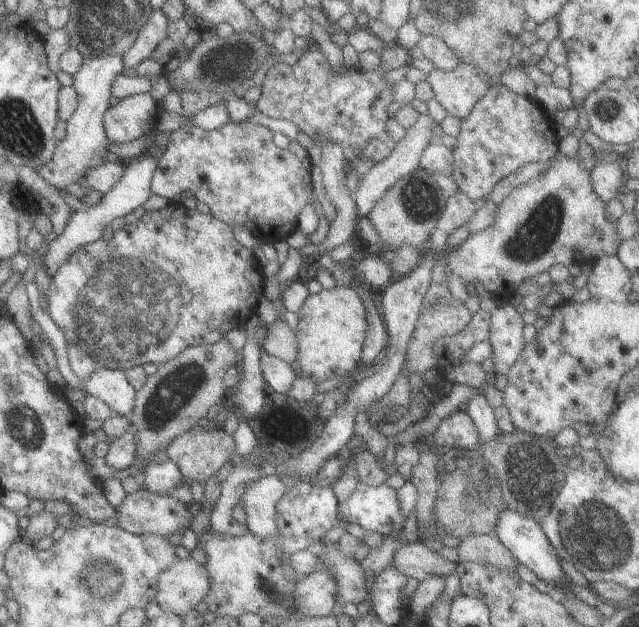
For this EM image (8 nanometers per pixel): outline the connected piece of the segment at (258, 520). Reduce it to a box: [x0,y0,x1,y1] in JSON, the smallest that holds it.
[240,474,287,539]

